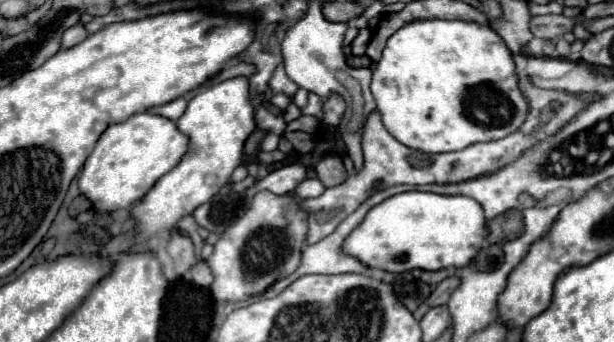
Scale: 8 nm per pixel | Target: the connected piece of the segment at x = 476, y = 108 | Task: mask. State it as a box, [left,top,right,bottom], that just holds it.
[371,21,527,153]

